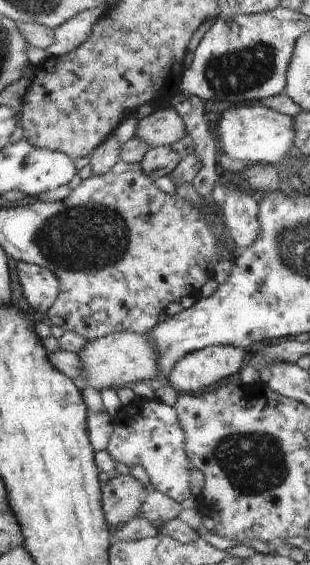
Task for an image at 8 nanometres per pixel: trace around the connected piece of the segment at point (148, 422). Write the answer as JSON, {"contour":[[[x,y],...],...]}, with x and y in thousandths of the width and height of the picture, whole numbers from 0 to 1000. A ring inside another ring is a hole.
{"contour":[[[497,706],[465,712],[458,719],[416,713],[387,729],[400,733],[394,747],[371,752],[345,798],[374,818],[413,827],[458,825],[481,841],[490,865],[526,871],[587,890],[623,878],[613,860],[616,825],[600,807],[600,768],[565,720]]]}

